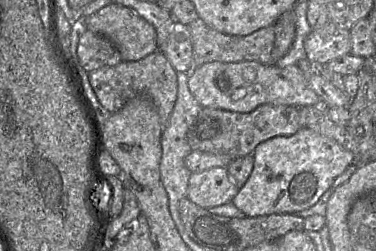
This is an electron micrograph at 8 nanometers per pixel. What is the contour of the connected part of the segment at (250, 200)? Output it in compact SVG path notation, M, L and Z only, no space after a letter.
M301 128L289 136L276 136L264 141L255 148L252 155L254 166L251 175L231 202L246 217L252 218L270 214L292 214L313 206L334 179L354 163L354 154L350 150L309 128Z

